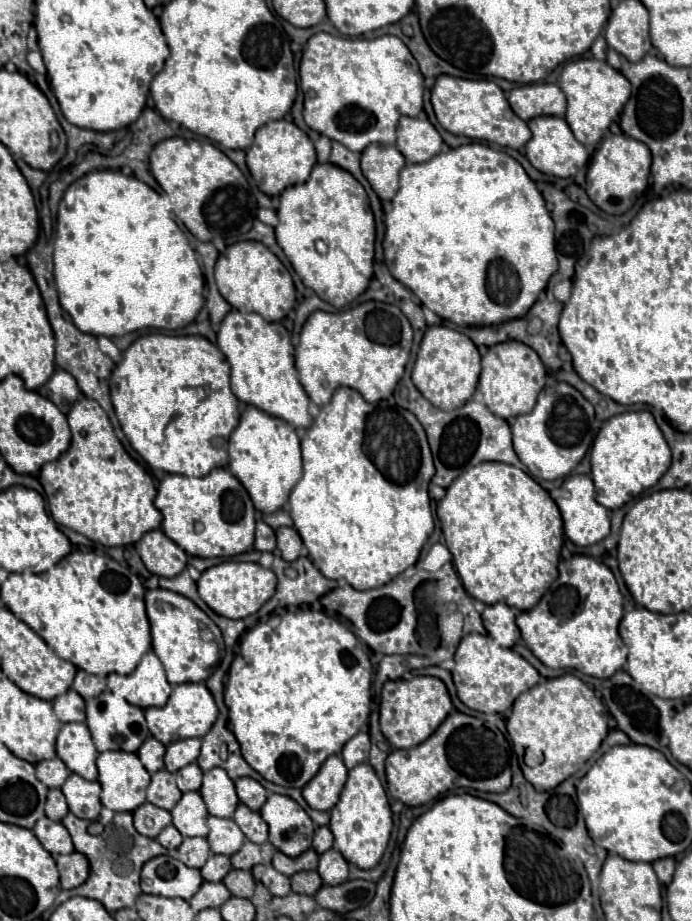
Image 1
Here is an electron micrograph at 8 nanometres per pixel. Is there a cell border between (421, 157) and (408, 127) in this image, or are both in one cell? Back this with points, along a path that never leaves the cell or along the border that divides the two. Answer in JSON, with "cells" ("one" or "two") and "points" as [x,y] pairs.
{"cells":"one","points":[[418,155]]}

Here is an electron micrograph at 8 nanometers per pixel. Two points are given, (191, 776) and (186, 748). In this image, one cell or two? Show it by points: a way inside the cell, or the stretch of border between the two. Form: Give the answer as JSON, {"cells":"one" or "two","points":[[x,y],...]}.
{"cells":"two","points":[[175,774],[177,773],[177,771],[180,771],[183,767],[186,767],[191,763],[197,762]]}

